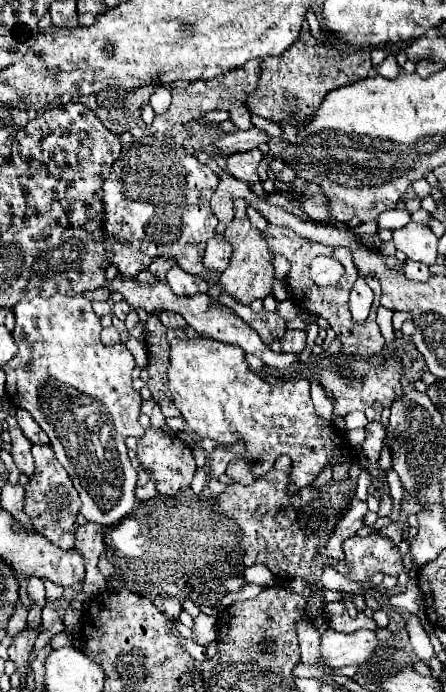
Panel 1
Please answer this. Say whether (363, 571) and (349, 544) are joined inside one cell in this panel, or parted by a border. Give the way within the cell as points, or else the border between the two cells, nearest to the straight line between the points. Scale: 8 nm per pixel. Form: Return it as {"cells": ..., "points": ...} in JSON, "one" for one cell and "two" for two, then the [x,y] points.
{"cells":"one","points":[[356,557]]}

